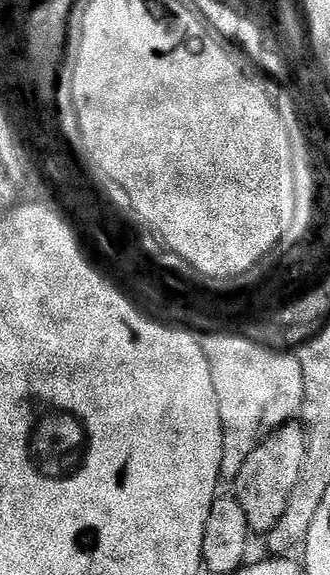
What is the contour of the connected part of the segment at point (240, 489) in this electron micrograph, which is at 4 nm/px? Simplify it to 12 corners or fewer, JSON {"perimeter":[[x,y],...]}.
{"perimeter":[[307,433],[265,436],[233,480],[252,532],[269,532],[301,477]]}

